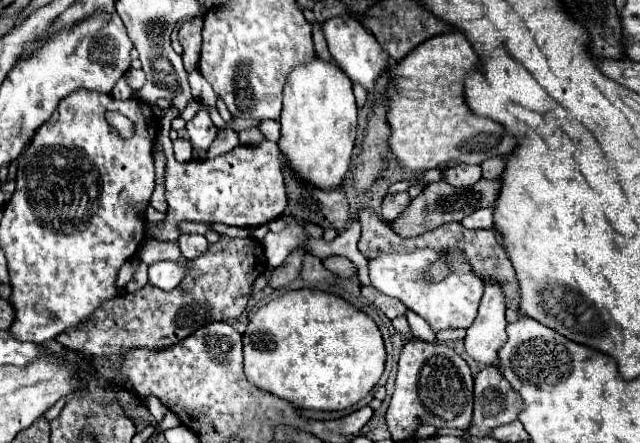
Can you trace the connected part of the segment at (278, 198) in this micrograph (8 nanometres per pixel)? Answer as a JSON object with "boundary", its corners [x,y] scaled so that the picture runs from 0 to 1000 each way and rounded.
{"boundary":[[[267,239],[252,271],[245,309],[261,359],[255,415],[264,470],[258,492],[261,506],[252,524],[255,542],[273,542],[280,533],[277,506],[283,497],[317,506],[345,501],[358,510],[395,515],[442,488],[448,442],[439,388],[439,339],[430,321],[414,316],[408,330],[370,330],[361,343],[345,348],[333,361],[298,361],[283,370],[272,357],[270,321],[264,312],[267,273],[281,262],[277,244]]]}

